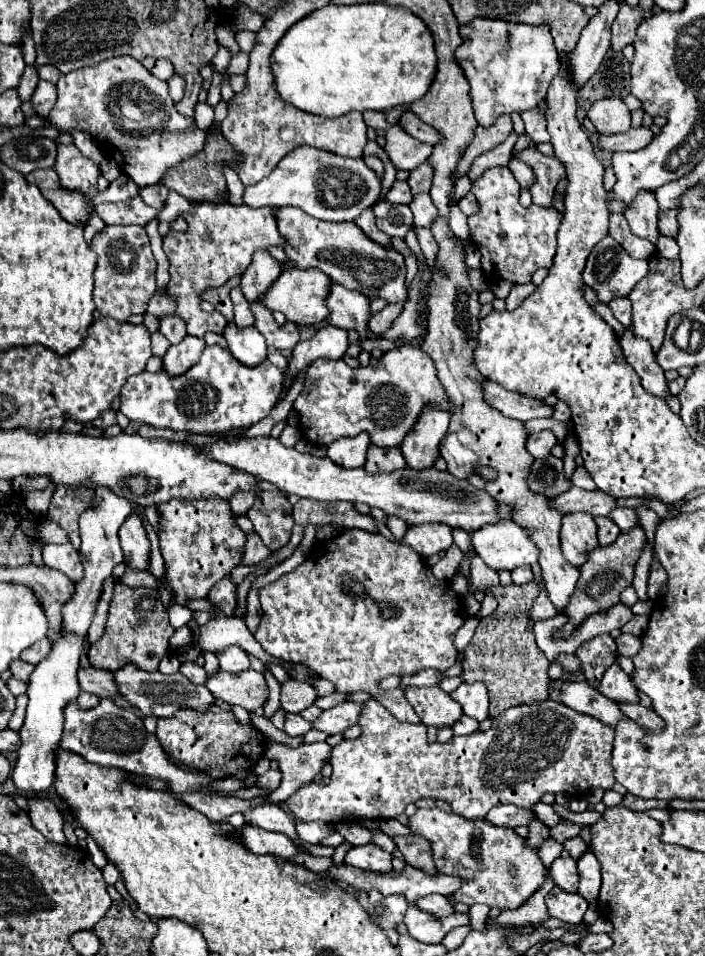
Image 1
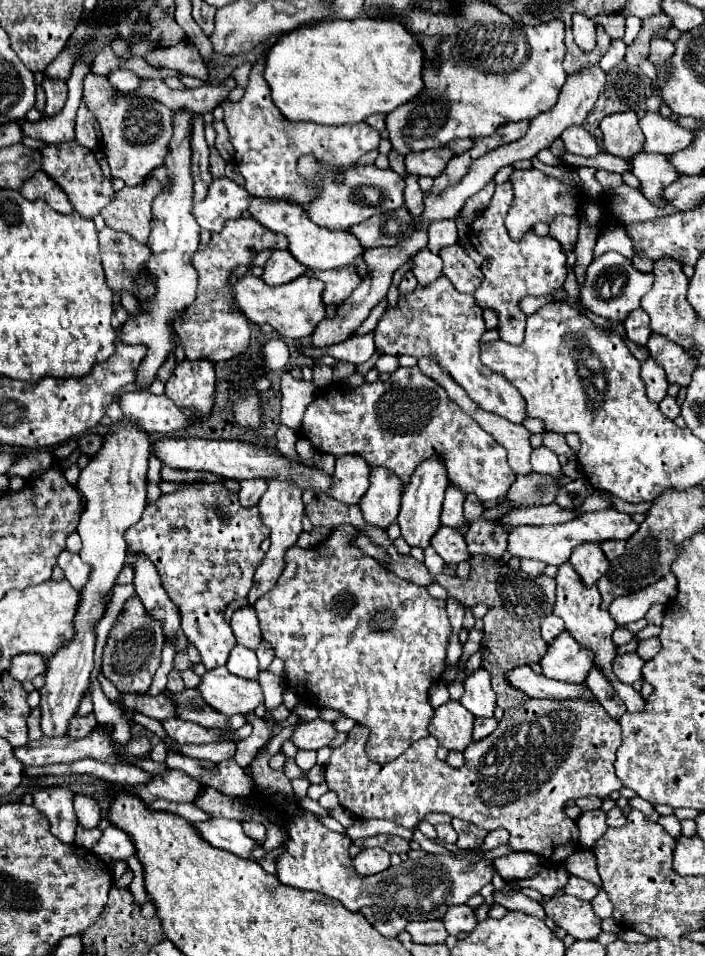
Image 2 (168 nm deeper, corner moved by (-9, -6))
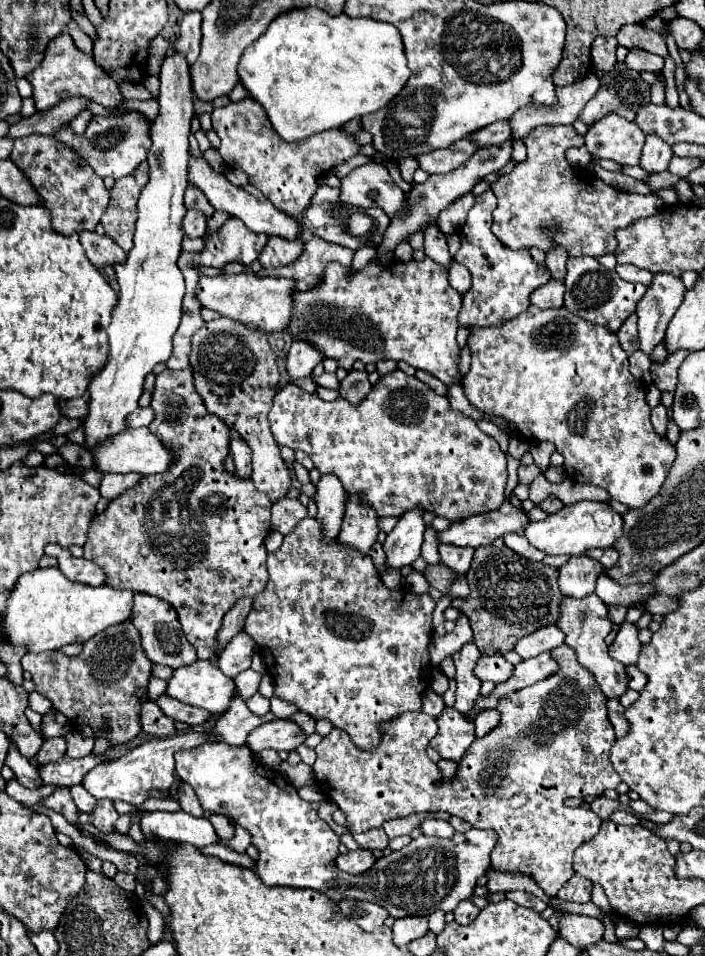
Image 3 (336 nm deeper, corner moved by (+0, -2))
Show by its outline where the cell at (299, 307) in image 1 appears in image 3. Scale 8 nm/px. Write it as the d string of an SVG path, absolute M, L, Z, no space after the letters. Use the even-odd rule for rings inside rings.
M252 272L220 274L214 278L200 276L196 286L196 298L204 308L218 312L220 316L234 318L246 326L260 328L264 332L280 332L286 328L292 312L294 280L286 278L258 278Z

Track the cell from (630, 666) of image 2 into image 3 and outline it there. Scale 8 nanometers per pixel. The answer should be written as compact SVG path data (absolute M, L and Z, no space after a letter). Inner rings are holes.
M624 622L620 624L616 638L610 646L610 656L618 662L622 662L624 666L636 664L638 652L640 652L640 640L638 640L638 628L632 622Z

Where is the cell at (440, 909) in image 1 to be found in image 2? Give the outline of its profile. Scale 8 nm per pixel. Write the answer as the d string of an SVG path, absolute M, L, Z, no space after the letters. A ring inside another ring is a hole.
M465 904L447 908L447 912L445 912L445 916L443 916L443 922L445 922L447 932L453 934L453 936L457 936L459 932L471 932L471 930L477 926L473 908L469 908L469 906L465 906Z

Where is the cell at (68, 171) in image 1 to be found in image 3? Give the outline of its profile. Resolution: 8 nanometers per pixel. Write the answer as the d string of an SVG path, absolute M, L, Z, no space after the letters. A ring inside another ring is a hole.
M26 136L22 140L14 140L10 158L30 180L42 200L42 206L50 210L52 228L56 232L70 236L74 232L96 228L110 196L102 178L94 176L94 170L72 148L58 144L52 136Z

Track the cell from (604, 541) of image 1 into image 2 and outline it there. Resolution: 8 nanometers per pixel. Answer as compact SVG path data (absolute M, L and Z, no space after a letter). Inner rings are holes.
M605 540L605 542L601 542L601 550L605 552L605 556L609 560L615 560L625 552L625 542L623 540L619 540L619 542L617 540Z

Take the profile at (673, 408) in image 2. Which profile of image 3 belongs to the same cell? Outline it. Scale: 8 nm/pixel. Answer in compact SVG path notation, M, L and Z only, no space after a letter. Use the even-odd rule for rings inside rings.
M662 404L656 410L652 410L652 424L654 424L654 430L664 438L668 430L668 410Z

